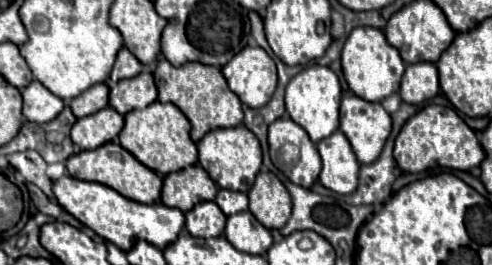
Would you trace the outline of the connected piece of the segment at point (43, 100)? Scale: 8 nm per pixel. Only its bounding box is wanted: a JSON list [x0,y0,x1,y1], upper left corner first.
[22,81,64,125]

